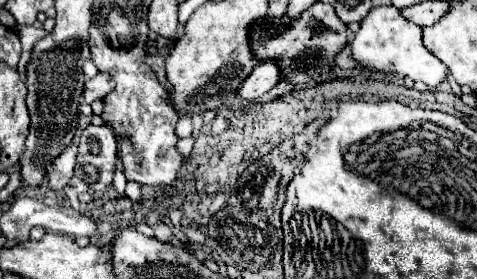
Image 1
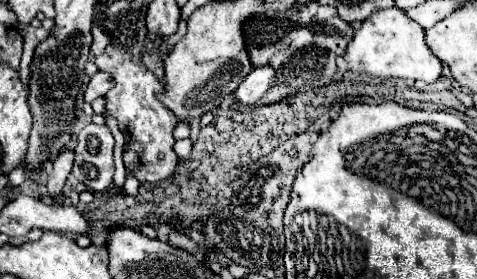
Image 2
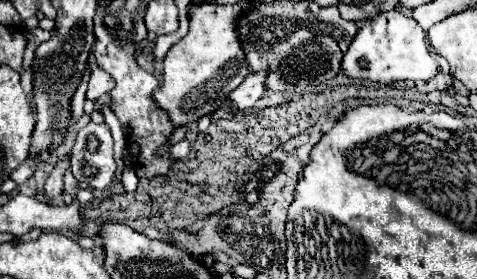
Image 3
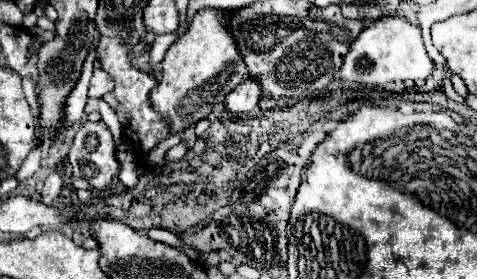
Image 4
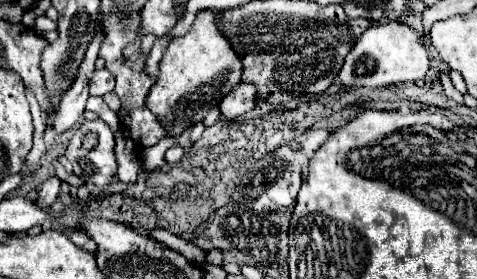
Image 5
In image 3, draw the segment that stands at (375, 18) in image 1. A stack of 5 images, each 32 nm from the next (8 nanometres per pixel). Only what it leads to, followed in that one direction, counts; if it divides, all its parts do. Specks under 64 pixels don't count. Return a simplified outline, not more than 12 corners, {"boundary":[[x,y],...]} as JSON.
{"boundary":[[394,8],[362,22],[344,74],[428,82],[424,30]]}

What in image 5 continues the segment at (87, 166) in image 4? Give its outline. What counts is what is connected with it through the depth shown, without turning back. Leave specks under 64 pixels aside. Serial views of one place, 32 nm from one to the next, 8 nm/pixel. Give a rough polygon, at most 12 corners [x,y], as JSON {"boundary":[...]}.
{"boundary":[[86,120],[66,158],[74,174],[98,188],[118,164],[104,120]]}

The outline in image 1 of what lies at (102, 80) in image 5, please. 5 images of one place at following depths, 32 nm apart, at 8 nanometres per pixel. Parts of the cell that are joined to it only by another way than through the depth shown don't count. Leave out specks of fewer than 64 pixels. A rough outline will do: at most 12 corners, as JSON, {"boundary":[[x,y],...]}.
{"boundary":[[98,74],[86,82],[84,100],[92,104],[112,92],[114,80]]}

